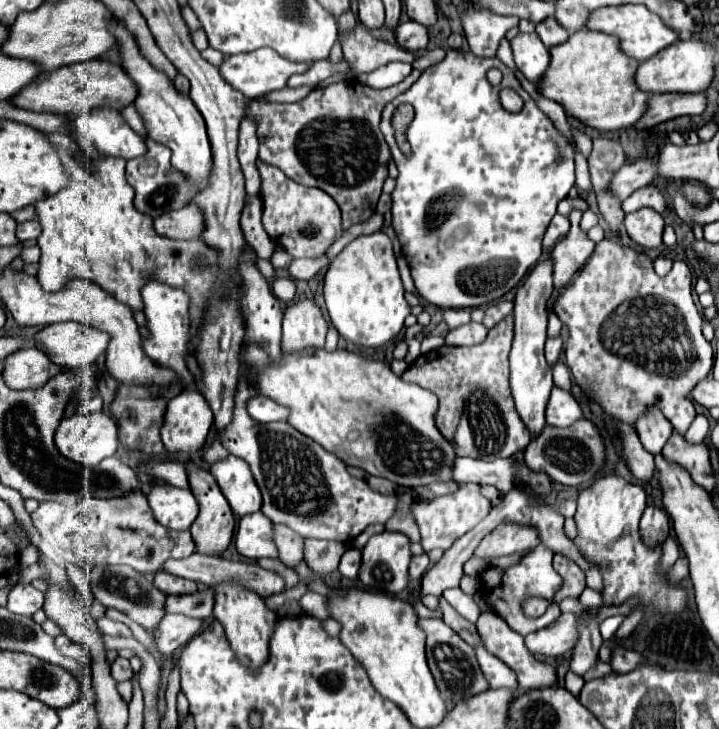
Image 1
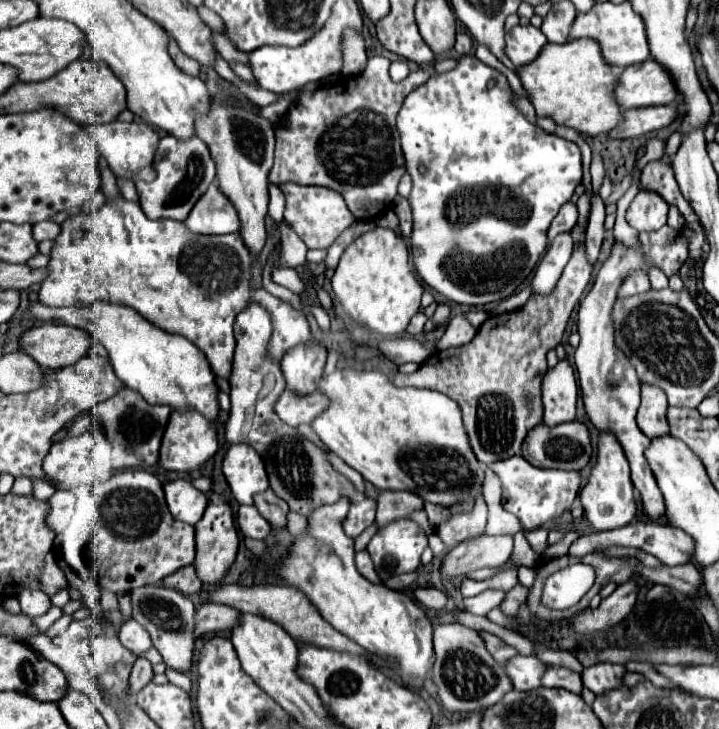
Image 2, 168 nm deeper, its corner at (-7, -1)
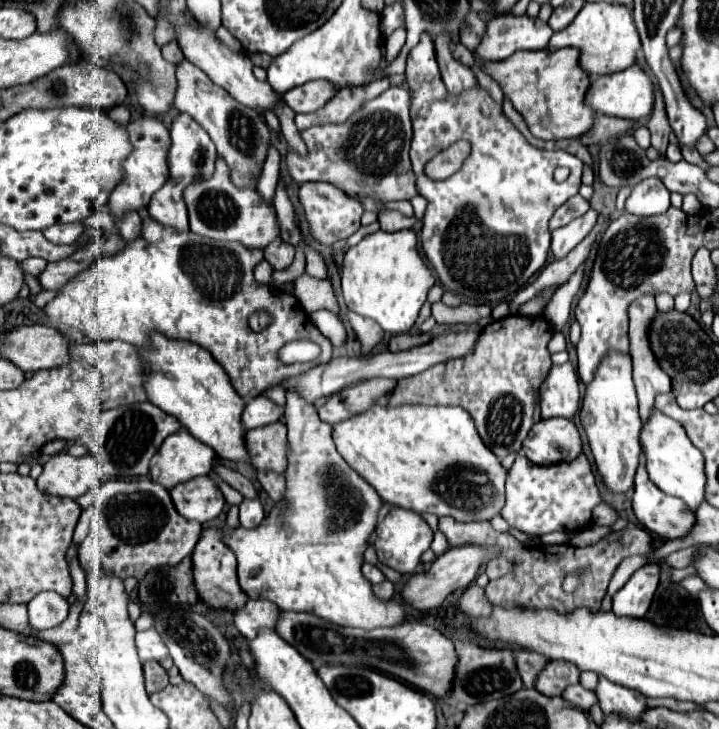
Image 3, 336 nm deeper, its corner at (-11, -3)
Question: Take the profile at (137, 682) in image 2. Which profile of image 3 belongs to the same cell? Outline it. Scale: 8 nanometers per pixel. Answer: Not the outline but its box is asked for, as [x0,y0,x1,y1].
[143,661,169,695]

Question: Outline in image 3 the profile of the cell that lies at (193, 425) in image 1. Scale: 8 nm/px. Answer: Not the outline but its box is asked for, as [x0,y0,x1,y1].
[149,429,215,489]

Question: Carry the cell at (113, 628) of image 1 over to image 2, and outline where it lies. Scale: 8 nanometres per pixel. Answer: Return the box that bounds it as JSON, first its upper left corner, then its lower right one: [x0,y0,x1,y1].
[119,619,153,655]

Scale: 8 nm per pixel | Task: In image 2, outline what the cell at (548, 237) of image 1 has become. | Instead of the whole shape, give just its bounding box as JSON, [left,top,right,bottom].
[547,201,579,241]

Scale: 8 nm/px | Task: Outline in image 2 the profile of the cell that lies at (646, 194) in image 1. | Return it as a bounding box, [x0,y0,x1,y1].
[641,159,699,221]

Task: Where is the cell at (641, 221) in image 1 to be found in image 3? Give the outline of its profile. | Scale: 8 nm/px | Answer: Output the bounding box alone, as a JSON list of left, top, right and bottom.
[625,177,669,217]

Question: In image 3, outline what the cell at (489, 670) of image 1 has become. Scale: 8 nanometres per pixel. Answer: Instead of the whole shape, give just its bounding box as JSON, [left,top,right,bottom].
[535,661,579,695]

